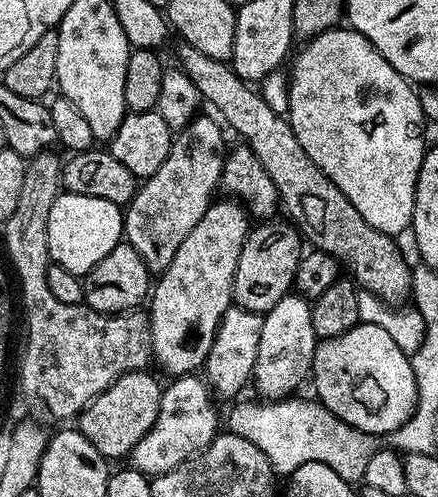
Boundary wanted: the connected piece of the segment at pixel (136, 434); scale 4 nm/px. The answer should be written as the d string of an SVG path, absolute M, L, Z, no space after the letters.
M133 370L120 376L100 396L93 398L76 419L76 428L92 445L108 460L125 459L148 436L148 428L156 424L156 416L160 416L160 400L164 386L146 370Z

